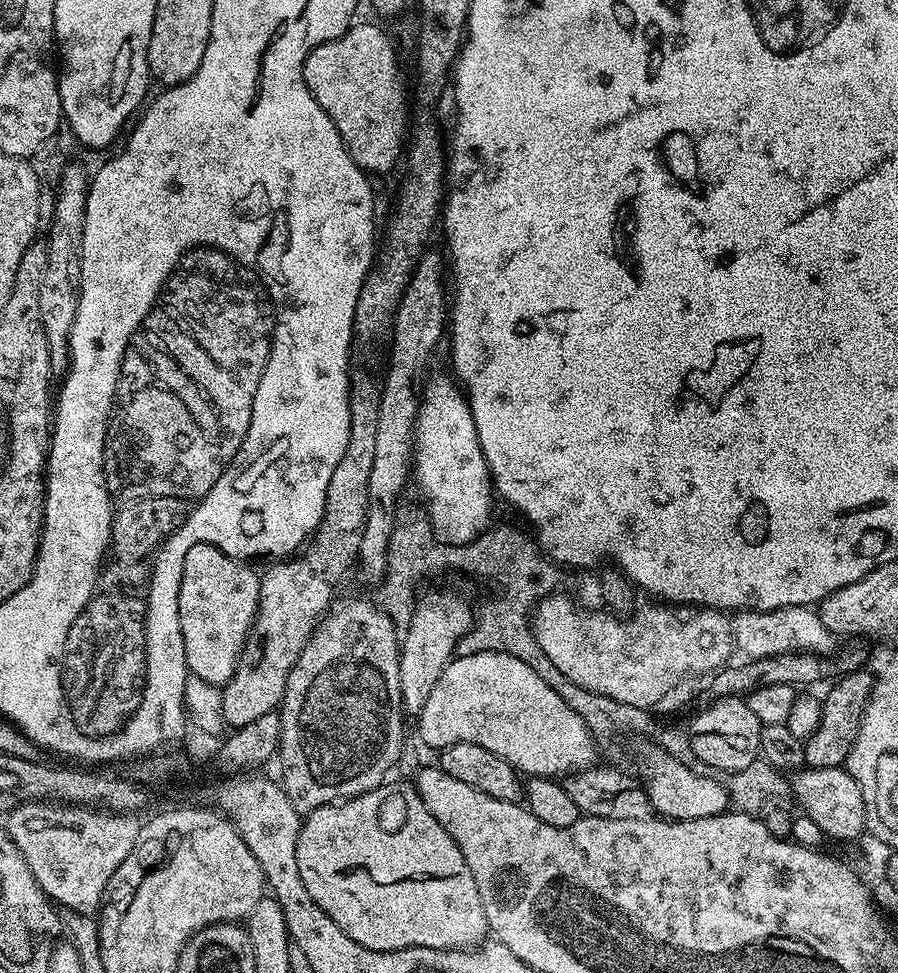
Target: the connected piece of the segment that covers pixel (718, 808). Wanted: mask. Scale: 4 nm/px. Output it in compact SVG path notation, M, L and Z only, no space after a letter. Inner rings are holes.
M648 742L643 747L645 748L636 756L636 768L640 771L638 780L640 784L644 783L644 792L652 803L653 813L670 820L693 820L710 818L729 811L728 789L721 781L719 784L715 780L715 775L687 768L680 756L670 754L658 744Z

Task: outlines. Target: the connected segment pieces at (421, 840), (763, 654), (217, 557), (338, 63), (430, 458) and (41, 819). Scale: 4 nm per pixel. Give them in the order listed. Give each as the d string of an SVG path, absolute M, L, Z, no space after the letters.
M411 783L401 788L388 788L381 786L371 788L361 796L351 796L349 800L341 800L335 804L327 804L316 808L303 817L300 833L298 834L298 870L302 873L302 886L306 886L306 894L314 898L314 902L329 918L354 942L366 946L370 950L379 952L393 952L403 948L466 948L479 945L489 935L488 919L482 910L482 898L478 898L478 886L474 883L474 874L470 874L470 866L466 866L466 858L462 858L462 850L446 834L446 830L426 810L426 802L422 802Z
M790 606L769 612L740 610L731 617L732 642L737 649L745 652L748 660L787 656L801 652L815 652L827 657L838 648L838 636L823 625L820 615L808 606Z
M195 544L186 550L178 590L178 622L189 673L217 686L227 684L248 641L259 601L260 576L245 561L232 559L225 549L212 544Z
M353 23L338 38L318 46L306 58L304 81L310 94L334 122L350 158L354 158L359 168L375 174L388 172L395 166L396 159L399 156L401 159L402 149L406 144L404 123L408 120L408 100L404 97L404 80L400 77L399 66L396 65L396 48L392 45L391 38L378 25Z
M451 375L448 376L436 376L433 380L431 377L423 385L422 403L416 410L414 443L410 448L410 472L414 480L416 476L416 484L424 495L424 504L428 507L426 516L431 521L436 536L446 543L468 544L493 523L494 489L492 473L488 471L484 451L480 448L478 430L468 405L468 397L464 395L459 383Z
M29 802L7 813L6 827L49 900L68 912L92 914L101 907L114 870L134 850L141 825L136 819L132 814L105 812L91 806L63 808L52 802Z

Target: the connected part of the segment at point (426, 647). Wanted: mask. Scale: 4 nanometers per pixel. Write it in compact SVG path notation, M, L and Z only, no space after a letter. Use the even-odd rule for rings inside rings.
M428 592L415 601L415 612L402 632L400 645L400 702L409 717L425 711L434 682L457 651L461 637L473 628L474 608L456 592Z

